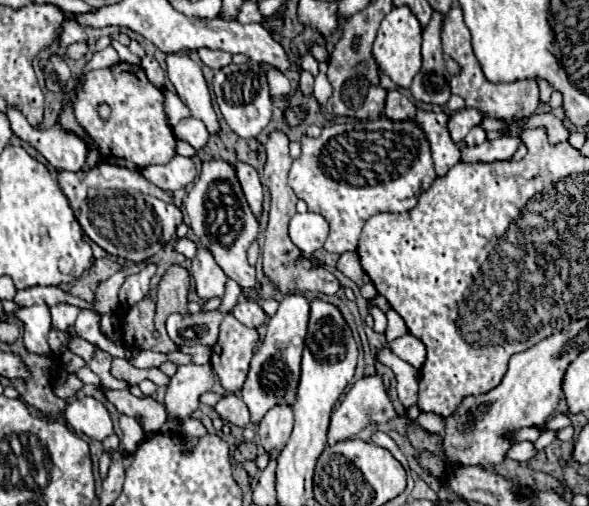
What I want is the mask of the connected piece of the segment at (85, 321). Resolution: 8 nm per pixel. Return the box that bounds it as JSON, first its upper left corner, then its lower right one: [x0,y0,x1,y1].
[76,310,125,358]

